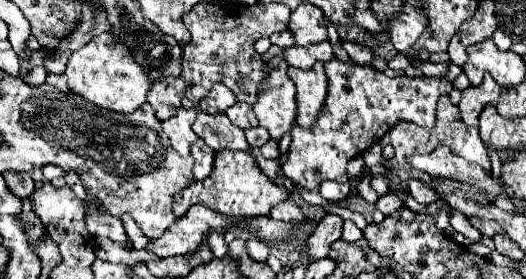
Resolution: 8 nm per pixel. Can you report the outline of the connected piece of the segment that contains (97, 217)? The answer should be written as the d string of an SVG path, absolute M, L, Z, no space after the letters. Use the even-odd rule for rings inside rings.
M87 196L87 200L91 202L91 208L93 208L93 212L91 212L89 216L85 216L89 232L91 232L93 236L107 236L109 240L113 240L113 242L121 244L123 248L131 250L133 244L131 244L131 238L129 238L127 232L125 232L123 222L121 222L119 218L115 218L115 216L99 214L99 212L97 212L97 204L95 204L95 200L93 200L91 196Z

